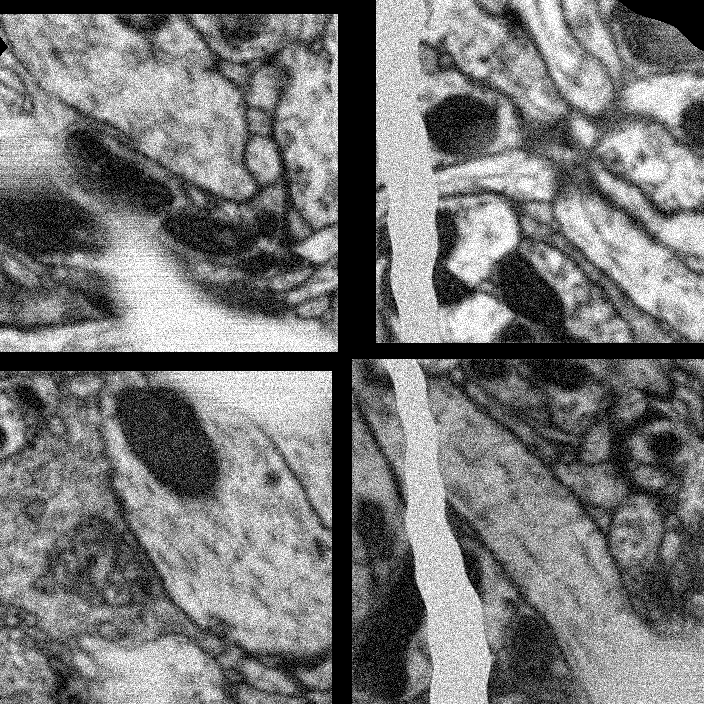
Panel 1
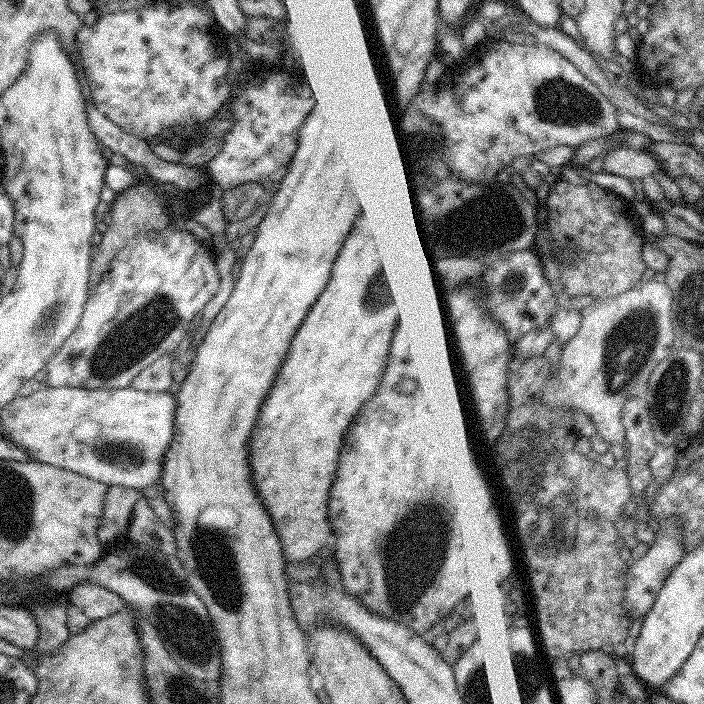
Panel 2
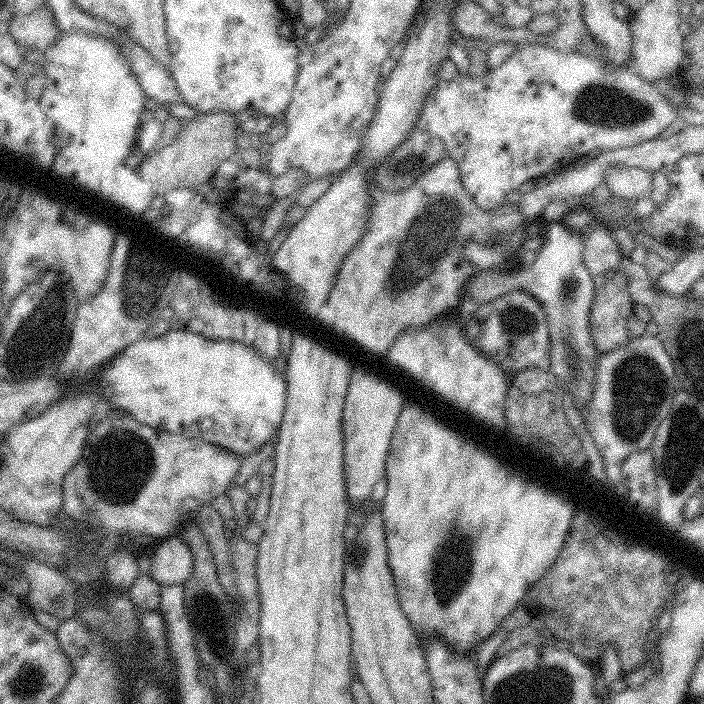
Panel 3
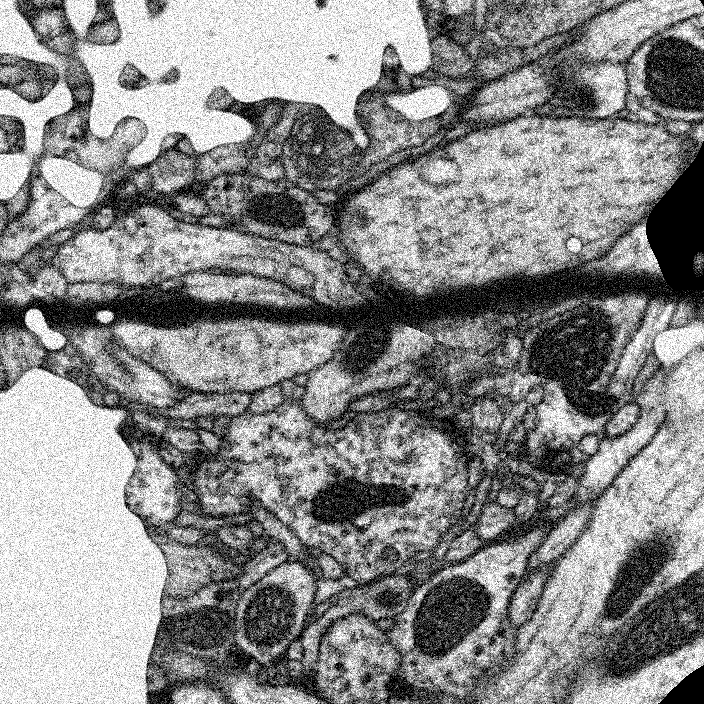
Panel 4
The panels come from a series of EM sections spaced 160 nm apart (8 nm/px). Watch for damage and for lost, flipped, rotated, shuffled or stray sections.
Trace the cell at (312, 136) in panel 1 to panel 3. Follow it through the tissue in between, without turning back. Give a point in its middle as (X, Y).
(140, 481)

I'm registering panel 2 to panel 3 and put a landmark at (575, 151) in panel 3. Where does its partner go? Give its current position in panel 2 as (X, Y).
(549, 142)

